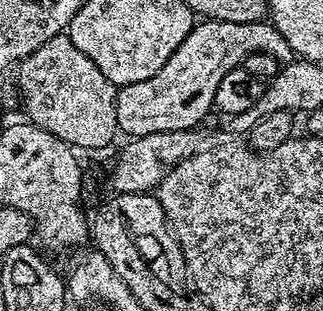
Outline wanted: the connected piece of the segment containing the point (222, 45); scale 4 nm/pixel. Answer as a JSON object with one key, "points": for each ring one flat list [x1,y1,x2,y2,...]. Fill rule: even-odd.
{"points":[[202,19,180,41,180,49,164,61,158,72,148,81,136,81,118,88,116,97,116,121,119,132,126,137,148,133,168,133,172,129,194,129,198,122,214,111,216,88,220,81,240,67,250,54,268,54,279,65,295,62,294,50,284,41,273,23,241,23,240,21,216,21]]}

